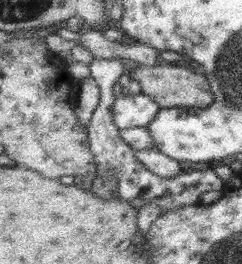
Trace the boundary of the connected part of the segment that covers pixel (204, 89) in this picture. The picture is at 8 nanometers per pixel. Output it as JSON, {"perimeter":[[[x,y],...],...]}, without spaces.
{"perimeter":[[[139,65],[134,69],[133,79],[140,85],[140,93],[149,96],[162,108],[207,108],[216,101],[206,73],[184,66]]]}

